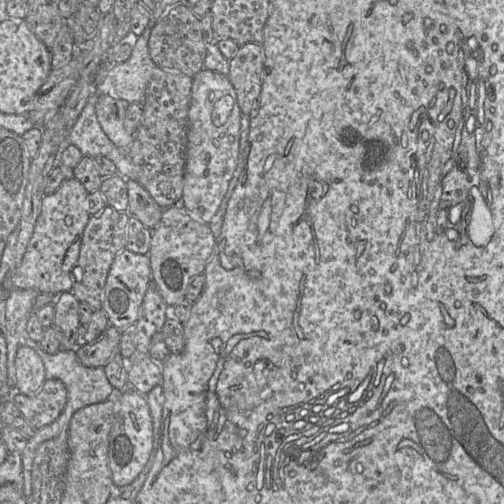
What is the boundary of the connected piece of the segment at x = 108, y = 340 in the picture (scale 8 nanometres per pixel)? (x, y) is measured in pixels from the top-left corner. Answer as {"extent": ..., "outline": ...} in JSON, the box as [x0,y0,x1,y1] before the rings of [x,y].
{"extent":[77,325,121,367],"outline":[[[110,325],[94,343],[87,343],[77,348],[77,357],[86,367],[104,367],[109,359],[118,352],[120,338],[121,330]]]}

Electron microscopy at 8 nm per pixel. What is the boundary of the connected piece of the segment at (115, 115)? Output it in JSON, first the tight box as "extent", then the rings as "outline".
{"extent":[96,95,133,153],"outline":[[[106,95],[100,96],[96,104],[97,119],[104,133],[123,153],[128,153],[133,142],[133,135],[125,129],[128,104],[130,103]]]}

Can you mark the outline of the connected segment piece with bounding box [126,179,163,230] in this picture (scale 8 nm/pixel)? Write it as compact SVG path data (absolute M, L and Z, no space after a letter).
M126 180L128 188L128 213L137 218L150 230L154 229L162 217L163 209L148 191L135 180Z

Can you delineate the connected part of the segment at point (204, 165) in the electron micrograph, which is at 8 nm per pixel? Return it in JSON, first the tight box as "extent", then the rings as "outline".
{"extent":[180,68,241,224],"outline":[[[203,68],[193,78],[180,204],[200,222],[209,224],[216,214],[239,162],[241,115],[236,91],[228,76]]]}

